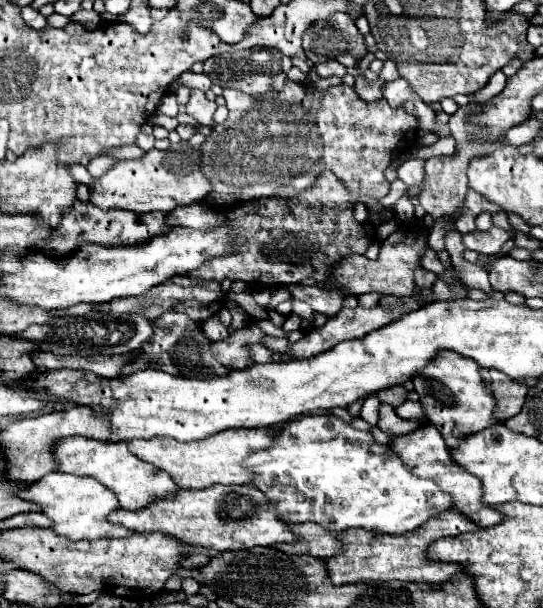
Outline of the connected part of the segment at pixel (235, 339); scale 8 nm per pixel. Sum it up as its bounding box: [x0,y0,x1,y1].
[212,324,264,370]

